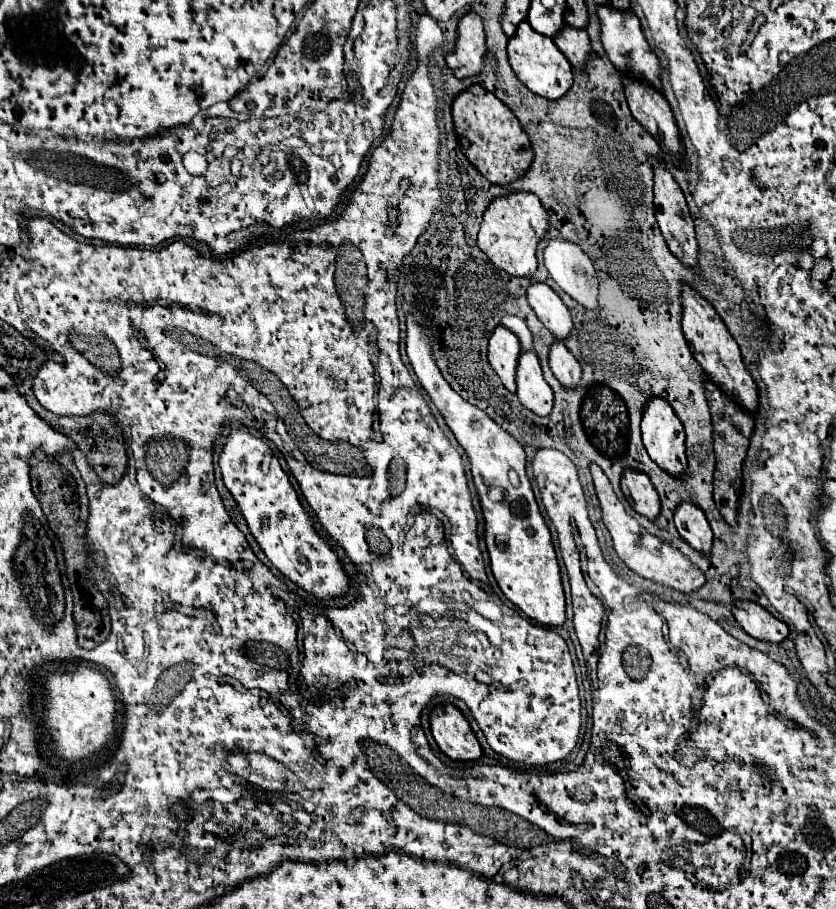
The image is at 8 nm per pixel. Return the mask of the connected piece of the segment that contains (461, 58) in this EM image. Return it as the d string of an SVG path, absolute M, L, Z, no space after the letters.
M469 12L457 24L455 50L445 56L455 78L467 78L481 72L485 56L485 28L479 14Z

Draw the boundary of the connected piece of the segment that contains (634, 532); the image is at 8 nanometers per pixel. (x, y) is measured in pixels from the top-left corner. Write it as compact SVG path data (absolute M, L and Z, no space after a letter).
M591 464L591 474L593 474L593 482L595 482L595 490L597 490L597 498L601 502L601 510L603 510L603 522L613 538L615 544L615 552L619 554L619 558L639 576L653 580L657 584L675 588L679 592L693 592L697 588L701 588L705 584L703 572L691 562L687 560L683 554L679 554L679 550L675 550L673 546L667 546L667 542L663 542L661 538L655 538L653 534L649 534L633 516L629 516L625 512L625 506L619 502L619 498L615 496L609 478L605 476L605 472L597 466Z

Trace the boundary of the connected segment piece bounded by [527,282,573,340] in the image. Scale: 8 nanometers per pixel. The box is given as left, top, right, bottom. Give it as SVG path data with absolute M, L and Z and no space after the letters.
M533 282L527 288L527 300L539 320L555 334L555 338L565 340L573 328L573 320L555 290L543 282Z

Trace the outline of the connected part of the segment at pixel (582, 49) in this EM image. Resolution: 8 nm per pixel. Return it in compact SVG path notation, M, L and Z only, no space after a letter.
M563 26L563 30L559 30L559 36L553 38L557 48L567 56L567 60L571 62L573 68L581 70L587 62L587 56L591 52L591 44L589 44L589 36L585 30L575 30L573 26Z

